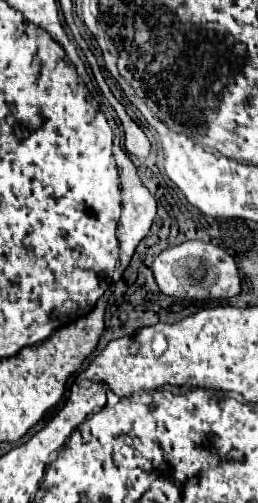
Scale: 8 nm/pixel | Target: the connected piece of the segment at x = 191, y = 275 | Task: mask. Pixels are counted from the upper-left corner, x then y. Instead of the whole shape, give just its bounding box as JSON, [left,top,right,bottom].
[152,240,240,300]

